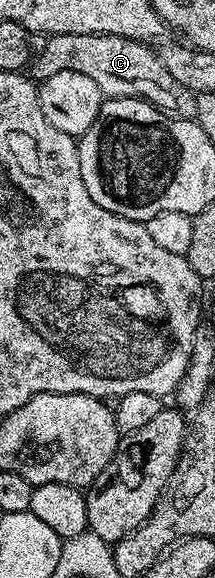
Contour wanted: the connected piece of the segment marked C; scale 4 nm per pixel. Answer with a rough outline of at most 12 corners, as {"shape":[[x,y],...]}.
{"shape":[[51,35],[32,60],[41,81],[84,73],[103,96],[142,99],[194,119],[195,92],[153,46]]}

